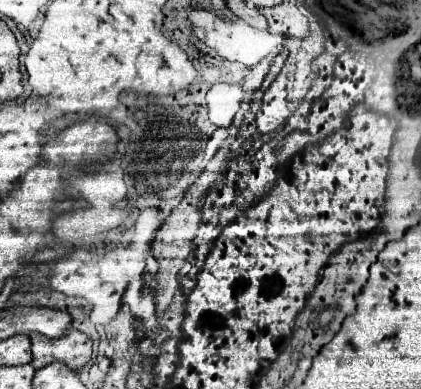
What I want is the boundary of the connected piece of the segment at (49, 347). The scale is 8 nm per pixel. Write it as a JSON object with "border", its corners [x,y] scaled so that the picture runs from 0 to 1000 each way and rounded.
{"border":[[[166,843],[147,869],[109,869],[76,853],[76,941],[105,946],[124,931],[147,931],[166,951],[185,956],[219,915],[219,879],[204,859]]]}

